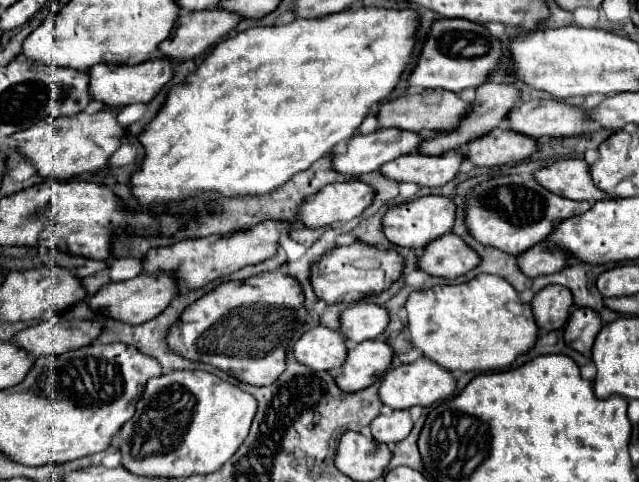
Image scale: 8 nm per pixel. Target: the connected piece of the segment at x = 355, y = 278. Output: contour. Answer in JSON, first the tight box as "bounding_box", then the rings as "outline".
{"bounding_box":[311,243,403,303],"outline":[[[353,243],[349,247],[335,247],[311,265],[311,287],[317,299],[325,303],[355,303],[369,295],[379,295],[395,279],[399,279],[403,259],[395,251],[383,251],[365,243]]]}

